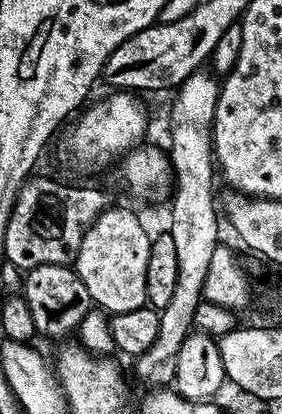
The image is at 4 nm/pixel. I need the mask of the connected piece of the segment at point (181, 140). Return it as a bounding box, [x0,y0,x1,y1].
[132,70,219,390]

